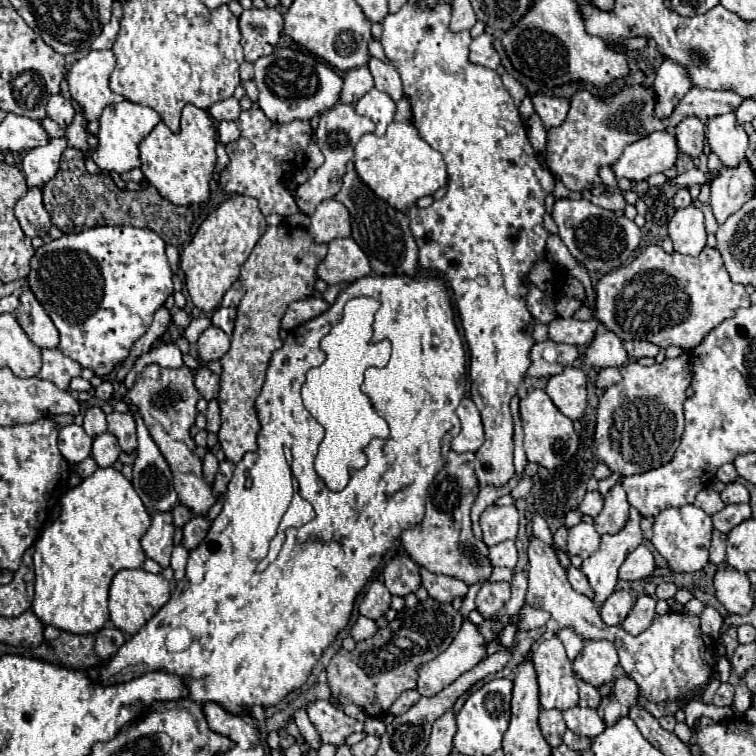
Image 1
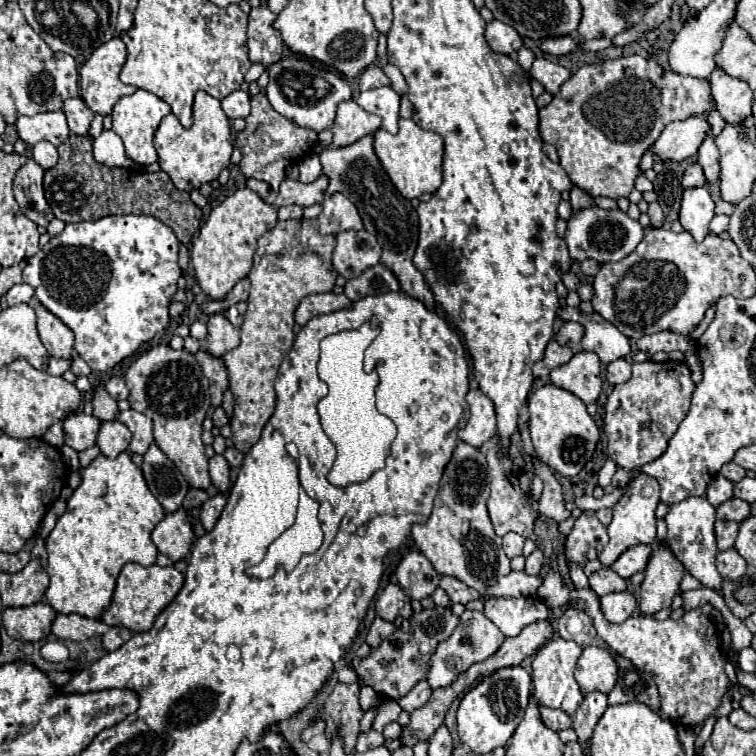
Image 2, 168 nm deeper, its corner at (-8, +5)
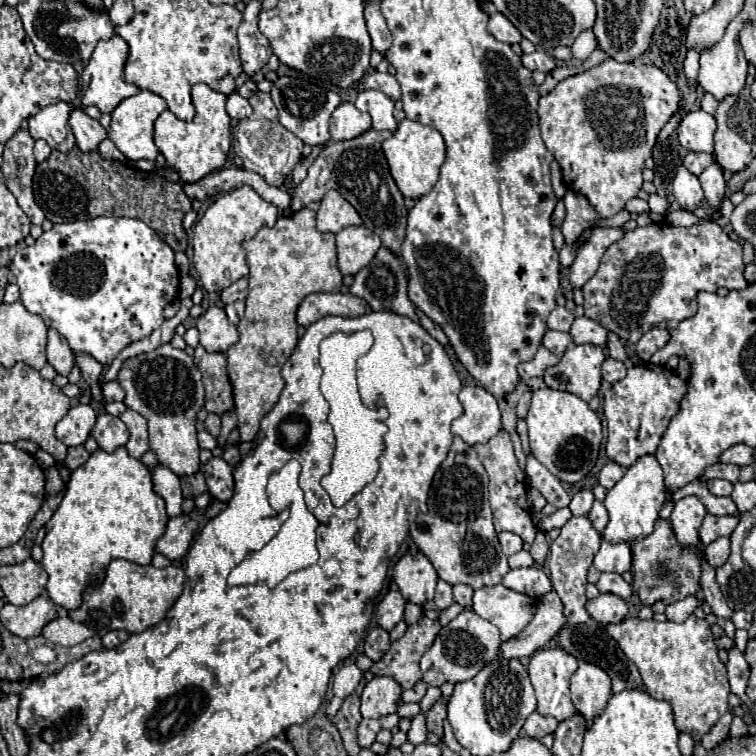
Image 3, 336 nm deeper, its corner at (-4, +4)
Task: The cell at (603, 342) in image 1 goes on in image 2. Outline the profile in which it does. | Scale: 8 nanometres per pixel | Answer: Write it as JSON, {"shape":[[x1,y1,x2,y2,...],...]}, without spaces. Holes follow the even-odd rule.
{"shape":[[558,307,556,317,562,321,578,321,584,325,582,349,596,353,602,363,612,363,630,355,630,343,624,333,620,333,612,323,608,323,598,313,586,315,580,309]]}

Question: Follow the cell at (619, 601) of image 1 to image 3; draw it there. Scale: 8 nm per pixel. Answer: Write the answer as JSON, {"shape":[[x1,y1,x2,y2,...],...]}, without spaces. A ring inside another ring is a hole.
{"shape":[[600,594,586,602,588,614,600,624,618,624,628,614,628,604,616,594]]}

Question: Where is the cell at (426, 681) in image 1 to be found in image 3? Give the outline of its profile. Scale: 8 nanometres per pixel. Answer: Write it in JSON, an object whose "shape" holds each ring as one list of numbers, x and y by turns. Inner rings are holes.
{"shape":[[464,610,462,614,458,614,454,620,450,620,450,624,446,624,440,630,440,634,436,636,430,650,422,656,420,668,424,674,424,682,428,686,442,686,444,682,456,684,456,682,470,680,498,656,500,644,502,644,500,632,494,624,480,618,472,610]]}

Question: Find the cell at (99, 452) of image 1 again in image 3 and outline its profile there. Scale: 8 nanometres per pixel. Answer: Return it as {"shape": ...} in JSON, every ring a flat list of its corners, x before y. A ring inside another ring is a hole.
{"shape":[[104,412,96,420,92,436,96,438,96,442,102,450,114,452,116,448,120,448,128,442,128,428,118,416,110,416,108,412]]}

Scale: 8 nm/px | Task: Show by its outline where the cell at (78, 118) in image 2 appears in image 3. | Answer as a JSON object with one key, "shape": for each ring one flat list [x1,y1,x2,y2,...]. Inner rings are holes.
{"shape":[[76,108,70,116,70,126,74,130,74,136,76,136,76,144,80,150,84,152,94,152,98,150,100,142,104,138,108,138,108,132,106,128,102,128,102,124,90,116,84,114,84,110]]}

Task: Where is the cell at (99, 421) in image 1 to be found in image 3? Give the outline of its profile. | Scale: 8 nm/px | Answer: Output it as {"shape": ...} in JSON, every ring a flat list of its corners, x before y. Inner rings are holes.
{"shape":[[78,352,78,354,76,354,76,366,80,368,82,378,90,384,92,396,94,396,98,402,102,402,102,388,100,388,100,384,98,384,98,378,100,378,100,374,102,374,102,364,96,362,90,354]]}

